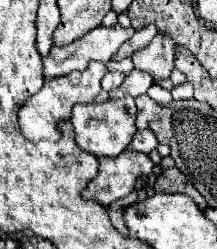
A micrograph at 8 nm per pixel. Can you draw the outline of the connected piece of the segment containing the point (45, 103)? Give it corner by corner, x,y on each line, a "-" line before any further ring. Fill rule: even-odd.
90,62
90,68
86,68
84,72
70,72
66,76
60,76
60,78
52,78
52,80
46,80
42,90
36,92
18,112
20,116
20,128
24,132
24,136
28,140
32,140
32,136
36,132
40,132
42,126
56,126
58,122
62,120
70,120
70,112
72,112
72,106
76,102
82,102
82,104
88,104
88,102
94,102
94,98
98,96
100,92
100,80
104,78
106,74
106,66
102,62

